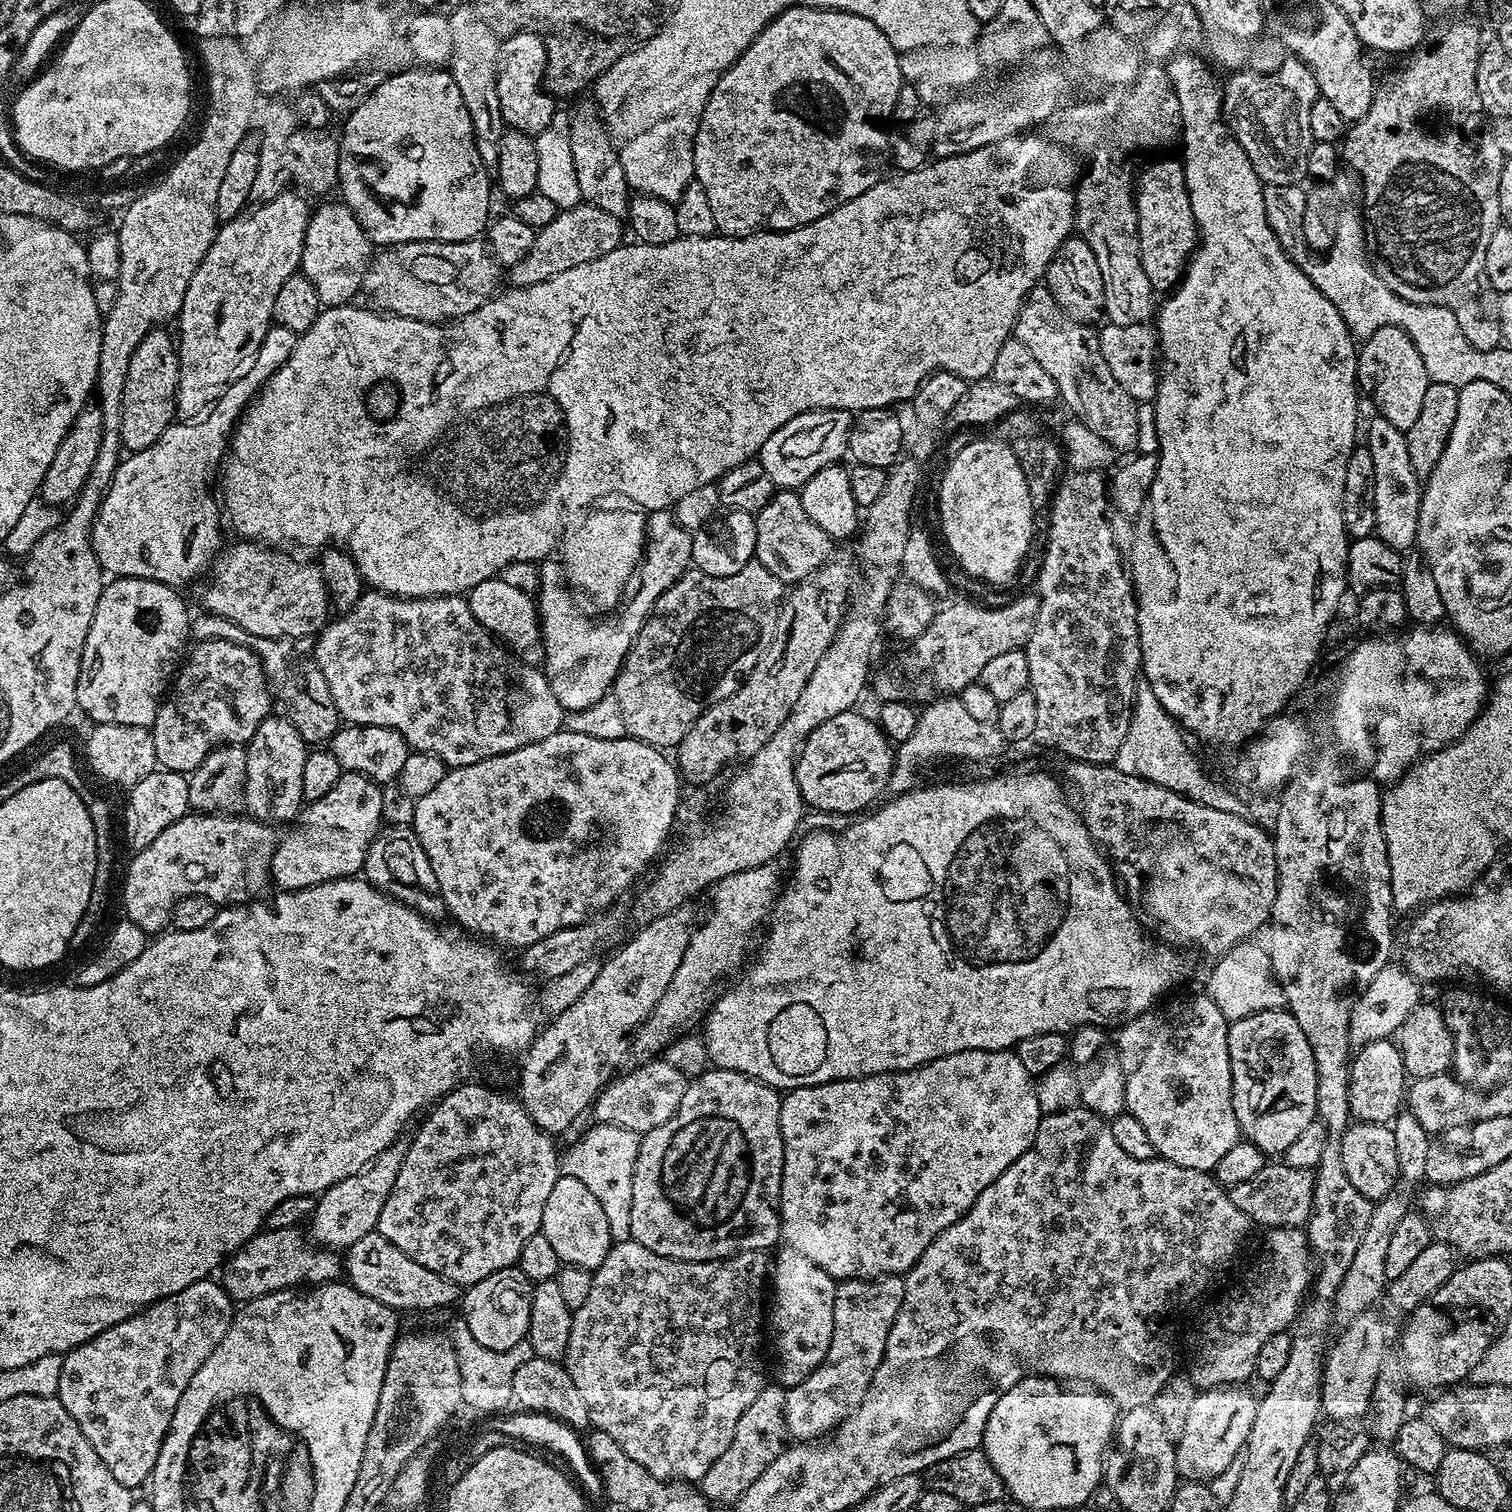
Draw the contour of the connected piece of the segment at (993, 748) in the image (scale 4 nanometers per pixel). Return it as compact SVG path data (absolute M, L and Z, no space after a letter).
M946 696L931 701L918 715L916 728L910 738L897 745L894 754L895 767L900 771L912 771L914 766L934 762L937 758L960 758L972 762L982 762L996 757L1006 741L996 724L977 721L954 696Z

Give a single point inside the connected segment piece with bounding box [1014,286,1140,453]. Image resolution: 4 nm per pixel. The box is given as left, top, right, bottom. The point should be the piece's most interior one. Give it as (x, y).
(1071, 353)

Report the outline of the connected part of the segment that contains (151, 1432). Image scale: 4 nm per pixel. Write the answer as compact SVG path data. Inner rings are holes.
M215 1279L199 1280L178 1294L170 1294L154 1302L130 1318L102 1330L90 1342L82 1342L74 1350L63 1353L62 1378L58 1378L56 1399L66 1406L66 1414L78 1422L78 1430L86 1434L86 1442L94 1446L98 1458L106 1462L106 1470L130 1490L136 1490L139 1484L149 1483L162 1442L170 1430L174 1410L178 1410L178 1398L190 1386L190 1378L210 1358L214 1346L222 1342L226 1330L234 1315L234 1301Z

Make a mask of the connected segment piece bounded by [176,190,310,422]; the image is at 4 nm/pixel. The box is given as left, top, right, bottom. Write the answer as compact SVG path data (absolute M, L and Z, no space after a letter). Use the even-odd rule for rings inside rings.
M285 190L274 198L249 207L232 220L223 221L217 227L210 250L206 250L198 270L194 270L194 278L190 278L190 286L186 286L186 298L182 298L182 310L178 317L180 369L176 414L181 421L192 422L207 413L226 386L248 371L269 328L273 327L272 315L278 289L286 283L286 278L297 275L300 267L310 215L310 204L308 208L303 198L299 191Z

